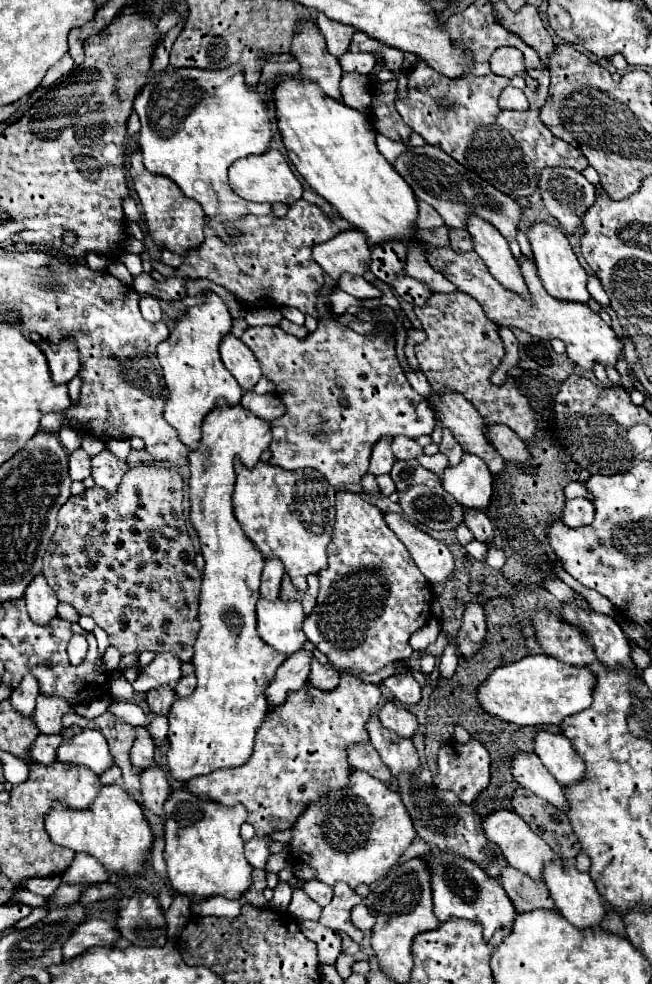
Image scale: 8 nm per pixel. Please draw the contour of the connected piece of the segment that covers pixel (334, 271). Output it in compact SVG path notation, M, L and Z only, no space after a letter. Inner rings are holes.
M352 229L316 245L312 257L332 279L338 279L342 273L364 275L368 271L370 247L366 243L366 235Z

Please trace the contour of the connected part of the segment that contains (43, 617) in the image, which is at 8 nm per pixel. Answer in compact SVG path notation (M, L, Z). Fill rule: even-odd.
M38 575L26 589L24 595L26 607L28 607L28 615L32 617L34 623L46 625L50 619L56 617L56 605L58 599L52 591L52 587L46 583L44 575Z

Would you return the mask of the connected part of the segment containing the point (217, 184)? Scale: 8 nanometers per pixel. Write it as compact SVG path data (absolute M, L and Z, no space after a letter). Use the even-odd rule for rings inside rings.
M168 67L166 71L150 75L134 101L134 111L142 123L138 147L144 167L154 175L172 179L186 197L200 201L212 229L216 229L224 241L230 241L224 233L228 219L248 213L268 215L272 211L270 203L240 199L228 187L228 167L242 157L266 153L272 139L268 109L260 101L258 91L244 85L240 67L224 71Z

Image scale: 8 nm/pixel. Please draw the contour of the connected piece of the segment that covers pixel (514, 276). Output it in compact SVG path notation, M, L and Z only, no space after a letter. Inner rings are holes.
M468 215L466 231L472 235L474 251L482 257L488 271L510 291L516 291L528 297L528 287L520 275L520 267L510 253L508 241L500 235L500 231L478 215Z

